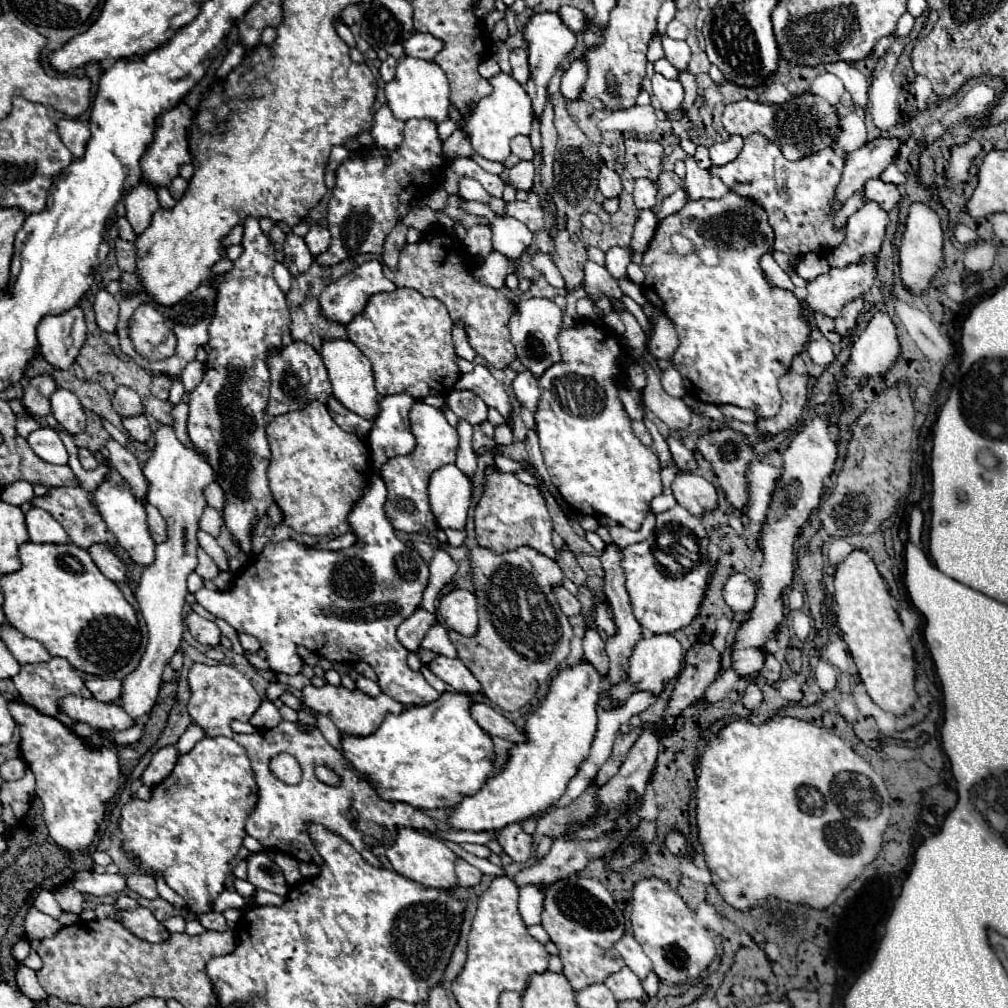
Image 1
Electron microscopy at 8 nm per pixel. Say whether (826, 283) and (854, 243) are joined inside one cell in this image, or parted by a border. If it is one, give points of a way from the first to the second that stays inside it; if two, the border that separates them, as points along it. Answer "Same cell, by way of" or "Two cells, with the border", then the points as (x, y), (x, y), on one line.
Two cells, with the border (832, 267), (843, 269), (853, 264), (860, 264), (862, 262), (862, 259), (866, 257), (875, 260)

